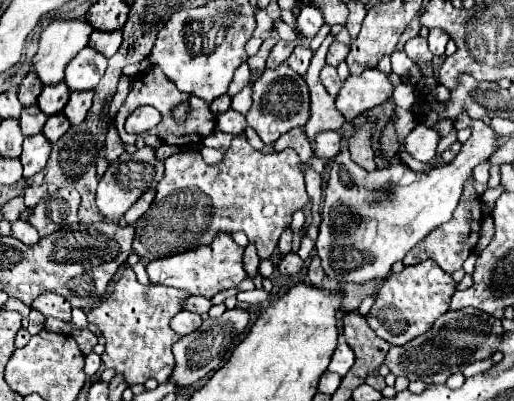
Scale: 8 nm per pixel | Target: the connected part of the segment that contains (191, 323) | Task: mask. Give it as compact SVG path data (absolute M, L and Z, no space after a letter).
M181 310L177 316L171 318L171 326L179 336L185 336L185 334L191 334L193 330L197 330L197 326L201 326L201 316Z

